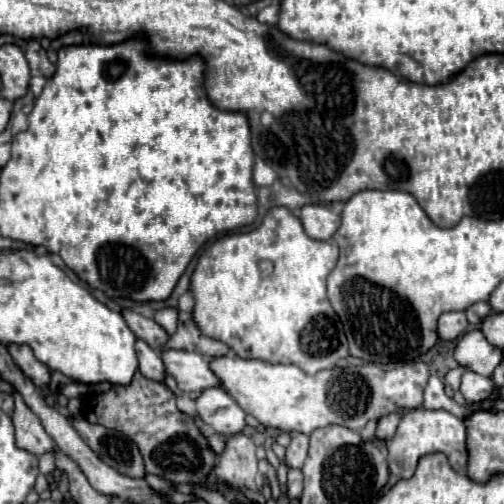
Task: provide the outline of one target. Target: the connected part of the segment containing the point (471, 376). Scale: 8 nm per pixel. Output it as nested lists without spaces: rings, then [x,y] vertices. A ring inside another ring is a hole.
[[[465,370],[461,376],[461,394],[467,402],[481,402],[489,398],[493,392],[493,380],[485,378],[481,374],[475,374],[471,370]]]

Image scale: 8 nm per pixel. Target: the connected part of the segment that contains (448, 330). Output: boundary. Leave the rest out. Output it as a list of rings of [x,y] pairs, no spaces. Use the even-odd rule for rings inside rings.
[[[445,312],[439,316],[439,338],[441,340],[455,340],[467,330],[469,322],[465,318],[465,312]]]

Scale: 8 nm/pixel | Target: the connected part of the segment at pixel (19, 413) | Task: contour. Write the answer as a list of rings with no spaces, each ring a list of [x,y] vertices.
[[[13,394],[15,398],[15,412],[13,412],[13,426],[15,426],[15,440],[21,450],[27,450],[35,456],[45,452],[55,452],[57,446],[53,438],[45,432],[41,420],[29,410],[21,394]]]

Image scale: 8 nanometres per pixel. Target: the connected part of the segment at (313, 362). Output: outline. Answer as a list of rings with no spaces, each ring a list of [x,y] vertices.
[[[283,206],[273,208],[263,224],[251,232],[231,232],[215,240],[197,262],[191,276],[195,296],[193,318],[199,330],[225,342],[241,358],[257,358],[269,364],[295,364],[307,374],[333,368],[337,360],[347,358],[347,338],[343,324],[327,300],[327,276],[335,268],[339,246],[319,242],[305,234],[301,220]]]

